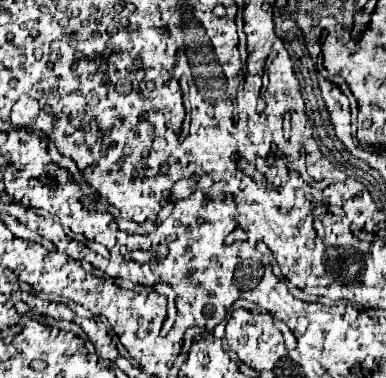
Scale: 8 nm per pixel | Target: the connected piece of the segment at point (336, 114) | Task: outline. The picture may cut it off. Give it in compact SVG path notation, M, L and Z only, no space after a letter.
M334 84L334 90L328 92L328 98L324 102L326 108L330 110L330 118L336 126L336 134L346 142L350 134L350 106L346 104L346 94L340 90L340 86Z

